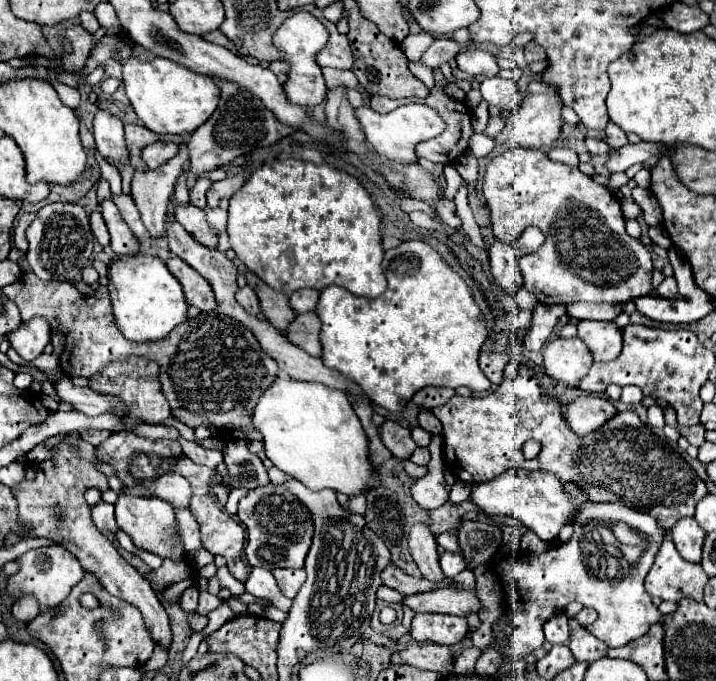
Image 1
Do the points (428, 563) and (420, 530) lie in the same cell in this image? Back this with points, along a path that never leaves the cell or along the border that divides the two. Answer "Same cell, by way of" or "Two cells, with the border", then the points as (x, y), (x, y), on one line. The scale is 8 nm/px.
Same cell, by way of (427, 547)

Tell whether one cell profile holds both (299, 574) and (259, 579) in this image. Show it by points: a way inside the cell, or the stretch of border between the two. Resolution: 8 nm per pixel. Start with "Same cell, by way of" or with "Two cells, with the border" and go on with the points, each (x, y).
Two cells, with the border (272, 570), (273, 577), (275, 577), (275, 579), (277, 580), (281, 593), (284, 593), (288, 598), (292, 598)

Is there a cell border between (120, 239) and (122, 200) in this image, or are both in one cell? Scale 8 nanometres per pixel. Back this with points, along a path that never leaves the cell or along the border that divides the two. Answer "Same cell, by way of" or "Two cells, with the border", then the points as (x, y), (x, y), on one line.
Two cells, with the border (112, 197), (125, 223), (127, 223), (133, 235), (140, 242)

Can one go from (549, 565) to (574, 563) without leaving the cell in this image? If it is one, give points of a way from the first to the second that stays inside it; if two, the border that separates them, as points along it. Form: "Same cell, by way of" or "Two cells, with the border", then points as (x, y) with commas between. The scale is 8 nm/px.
Same cell, by way of (562, 567)

